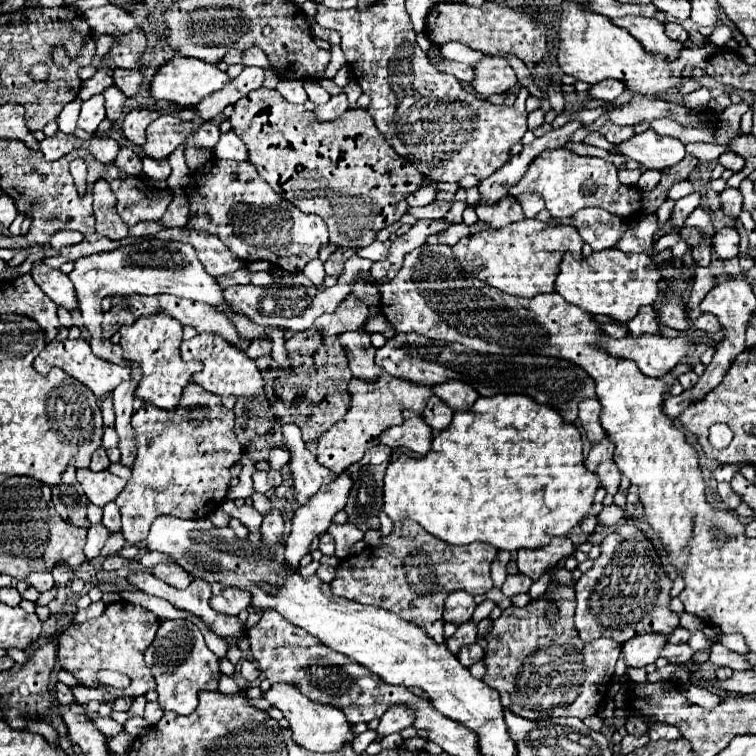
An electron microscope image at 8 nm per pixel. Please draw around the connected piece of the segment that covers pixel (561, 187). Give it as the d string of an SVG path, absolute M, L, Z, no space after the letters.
M568 148L558 150L544 150L538 160L534 160L524 174L524 178L510 190L512 196L520 196L524 192L536 192L544 198L546 210L554 218L568 218L582 208L604 208L612 214L630 218L640 212L642 192L634 186L624 186L618 180L616 166L612 162L594 158L594 156L580 156L570 152Z

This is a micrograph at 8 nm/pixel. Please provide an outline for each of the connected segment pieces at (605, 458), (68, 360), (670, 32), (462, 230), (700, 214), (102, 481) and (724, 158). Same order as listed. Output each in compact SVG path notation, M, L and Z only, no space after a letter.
M608 436L594 444L588 458L586 458L586 468L590 472L596 472L598 478L600 478L600 486L606 488L606 492L610 494L616 494L618 492L618 484L620 484L620 470L614 462L614 442L608 440Z
M66 338L66 340L54 340L54 342L50 342L50 344L38 354L38 358L34 360L34 368L36 368L40 374L48 374L50 368L54 368L54 366L62 368L62 370L68 372L72 378L80 380L80 382L82 382L84 386L88 386L88 388L94 392L94 396L98 396L98 398L106 396L106 394L112 392L118 384L122 384L124 380L130 378L130 368L128 368L128 366L116 366L116 364L110 364L108 360L98 358L98 356L90 350L90 344L88 344L86 340L82 340L82 338L78 338L78 340L70 340L70 338Z
M666 22L666 36L670 40L680 40L680 42L688 40L688 32L680 24L676 24L676 22Z
M464 222L452 224L448 230L430 236L428 244L448 244L448 246L454 246L462 236L470 236L470 228Z
M696 208L688 218L686 218L685 223L689 227L700 228L700 230L706 230L706 232L710 232L712 234L712 230L714 230L714 226L712 226L712 222L710 222L710 218L708 218L708 214L702 210L702 208Z
M80 468L80 470L76 470L76 478L82 484L88 500L96 506L104 506L104 504L112 502L126 486L126 480L110 474L108 470L92 472L88 468Z
M726 148L726 152L724 152L724 154L718 158L718 162L720 162L722 166L730 168L732 172L738 172L738 170L742 170L742 166L744 166L744 160L742 160L738 154L730 152L728 148Z

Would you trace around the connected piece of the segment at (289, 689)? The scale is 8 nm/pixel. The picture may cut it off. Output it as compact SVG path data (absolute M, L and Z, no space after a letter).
M272 684L270 690L264 694L264 698L274 708L282 710L284 718L290 722L294 740L312 752L334 752L352 740L352 734L350 734L352 730L350 730L350 724L346 722L342 710L332 708L328 704L324 706L324 704L312 702L308 696L298 692L298 688L294 688L292 684Z

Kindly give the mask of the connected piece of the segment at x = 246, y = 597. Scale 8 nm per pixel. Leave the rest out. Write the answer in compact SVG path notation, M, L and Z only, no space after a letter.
M226 588L226 590L222 590L222 594L212 596L210 606L216 612L238 616L242 610L246 610L250 606L250 592L242 592L240 588Z

